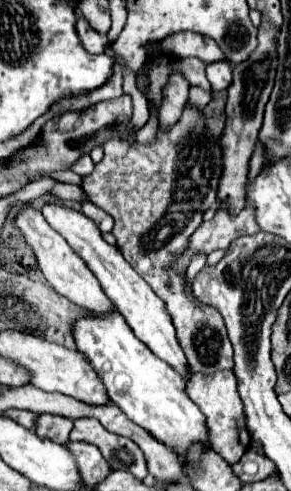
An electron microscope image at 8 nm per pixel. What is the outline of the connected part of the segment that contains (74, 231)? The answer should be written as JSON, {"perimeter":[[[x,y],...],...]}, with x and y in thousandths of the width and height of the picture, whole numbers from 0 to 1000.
{"perimeter":[[[155,413],[141,426],[148,442],[162,446],[162,454],[244,499],[244,507],[299,536],[299,544],[313,548],[313,556],[333,564],[354,597],[388,613],[395,629],[430,646],[430,654],[443,658],[443,666],[457,670],[457,678],[560,735],[574,735],[615,764],[629,764],[636,772],[649,768],[643,756],[643,735],[636,723],[608,699],[601,686],[601,666],[588,658],[588,646],[567,629],[567,621],[546,613],[546,605],[526,597],[526,589],[471,560],[471,552],[450,548],[450,540],[423,527],[423,519],[409,515],[402,503],[375,499],[354,491],[333,458],[292,442],[278,430],[203,418],[203,413]]]}

